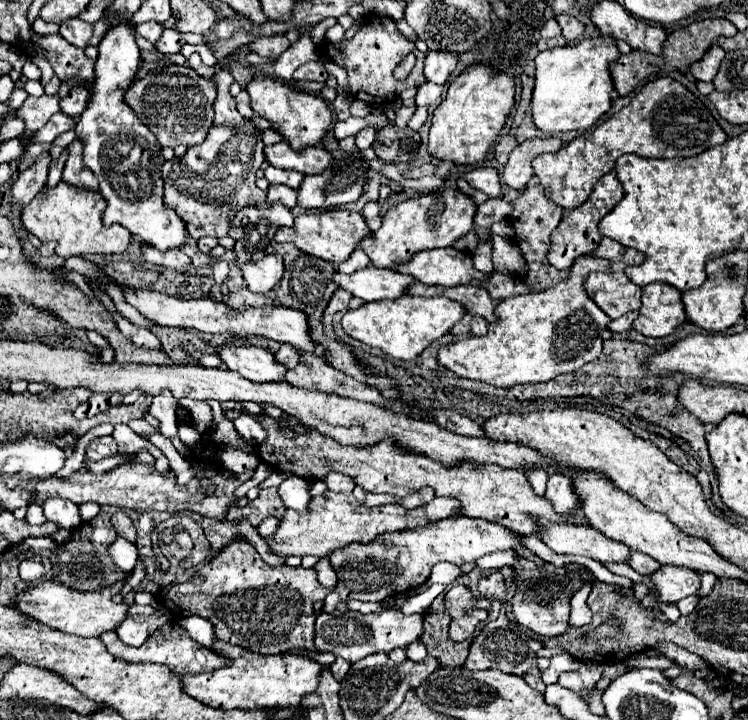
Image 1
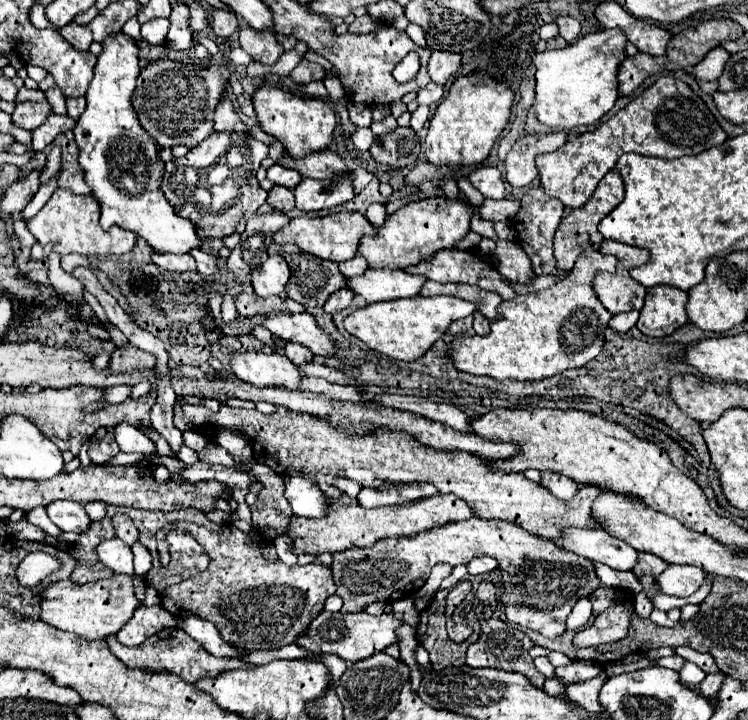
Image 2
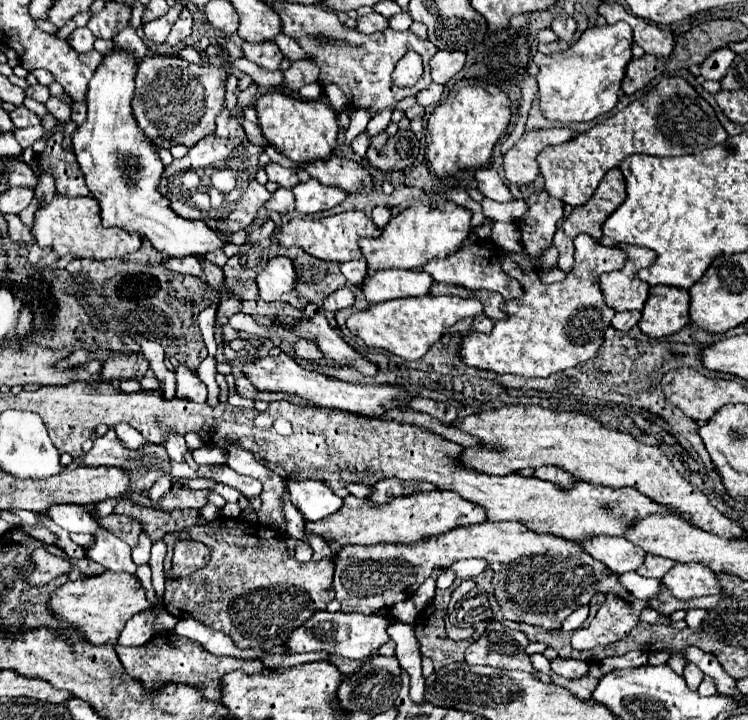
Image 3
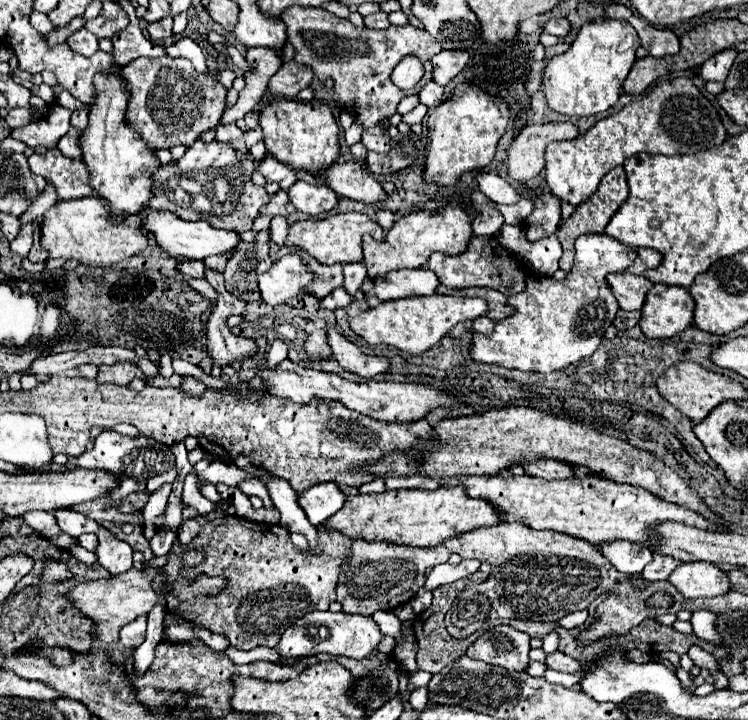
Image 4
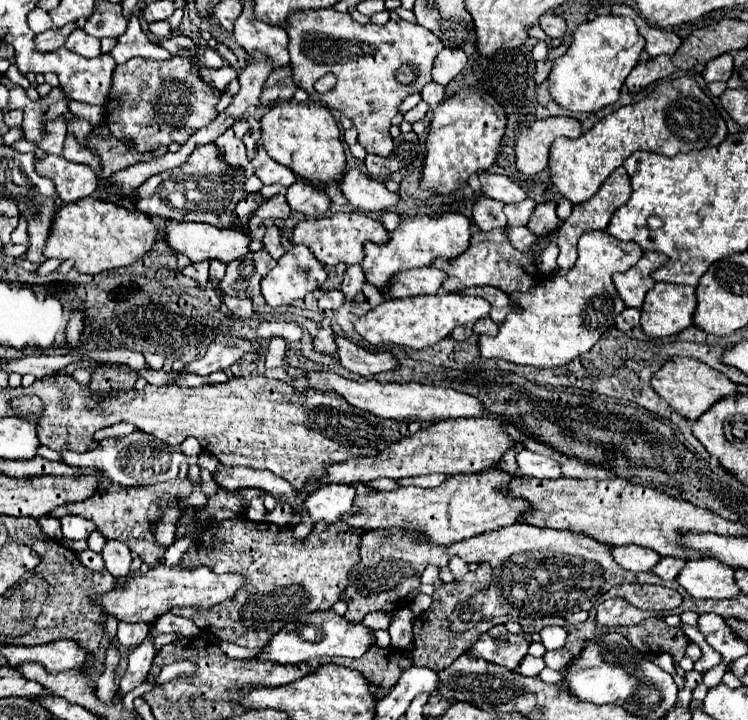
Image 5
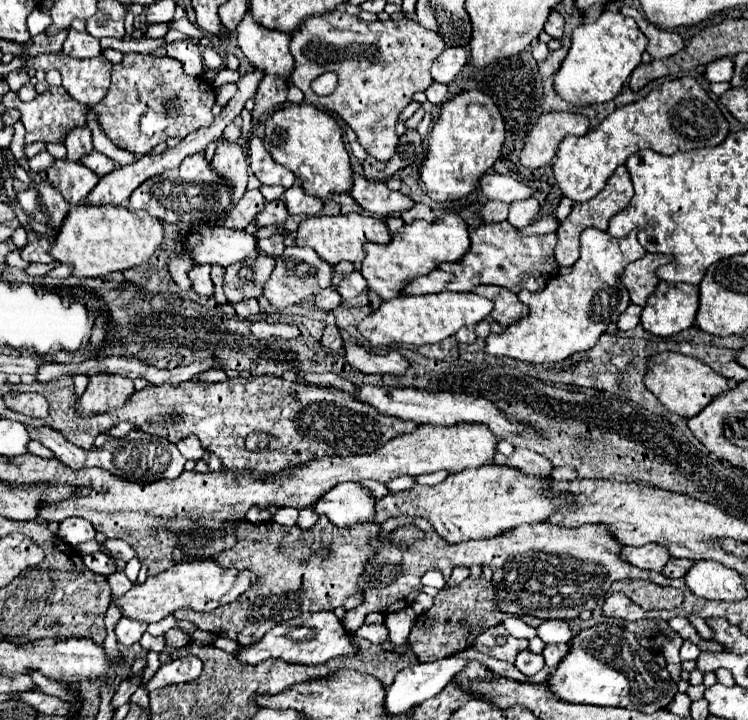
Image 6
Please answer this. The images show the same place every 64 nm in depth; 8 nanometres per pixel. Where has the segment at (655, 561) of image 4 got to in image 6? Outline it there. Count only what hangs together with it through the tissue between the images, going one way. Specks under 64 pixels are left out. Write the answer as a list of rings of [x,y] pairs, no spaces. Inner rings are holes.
[[[670,558],[668,560],[668,564],[664,566],[664,576],[668,576],[668,578],[682,578],[688,570],[690,570],[690,566],[692,566],[694,562],[692,560],[676,560],[676,558]]]

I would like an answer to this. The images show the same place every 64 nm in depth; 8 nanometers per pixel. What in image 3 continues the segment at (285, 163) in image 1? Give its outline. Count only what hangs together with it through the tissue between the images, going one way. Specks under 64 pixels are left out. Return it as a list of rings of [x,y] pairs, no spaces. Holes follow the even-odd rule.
[[[330,156],[328,160],[314,160],[302,164],[302,168],[322,184],[344,188],[346,192],[354,192],[358,188],[358,180],[362,180],[362,188],[372,186],[372,178],[364,166],[352,162],[348,158]]]

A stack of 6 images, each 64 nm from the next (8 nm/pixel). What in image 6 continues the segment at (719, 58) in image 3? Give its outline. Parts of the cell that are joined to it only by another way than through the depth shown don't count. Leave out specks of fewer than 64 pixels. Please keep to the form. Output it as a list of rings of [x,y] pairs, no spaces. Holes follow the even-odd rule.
[[[732,58],[724,60],[714,60],[712,64],[706,66],[706,80],[708,82],[730,82],[732,78]]]

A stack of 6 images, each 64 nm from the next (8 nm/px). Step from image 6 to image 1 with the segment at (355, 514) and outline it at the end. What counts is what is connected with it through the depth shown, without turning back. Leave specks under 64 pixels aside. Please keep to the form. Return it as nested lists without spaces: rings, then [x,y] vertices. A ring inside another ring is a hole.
[[[290,476],[278,486],[278,496],[282,498],[286,508],[292,508],[296,512],[308,512],[308,480],[300,476]]]

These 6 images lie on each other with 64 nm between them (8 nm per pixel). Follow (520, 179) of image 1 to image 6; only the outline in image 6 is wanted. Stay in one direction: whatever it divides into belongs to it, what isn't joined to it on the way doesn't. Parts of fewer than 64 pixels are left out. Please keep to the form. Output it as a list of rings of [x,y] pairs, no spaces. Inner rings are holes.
[[[570,112],[542,114],[524,140],[520,164],[530,170],[550,164],[558,150],[560,140],[568,134],[574,136],[584,134],[588,132],[588,126],[590,126],[588,118],[580,114],[570,114]]]

